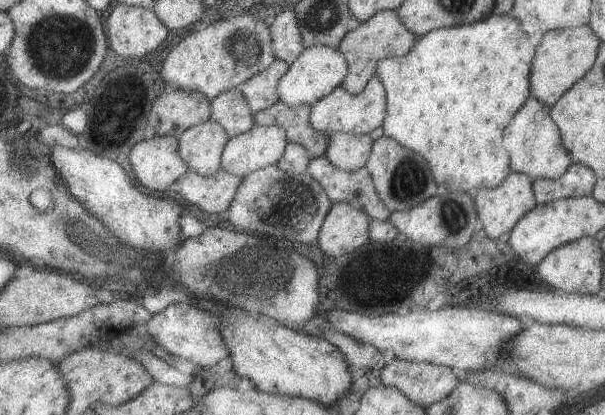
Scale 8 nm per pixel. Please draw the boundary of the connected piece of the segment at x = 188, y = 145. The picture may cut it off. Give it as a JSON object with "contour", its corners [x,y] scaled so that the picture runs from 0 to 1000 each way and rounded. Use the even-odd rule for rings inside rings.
{"contour":[[[350,287],[317,304],[296,330],[298,373],[317,410],[337,427],[357,422],[367,405],[367,378],[382,330]]]}

